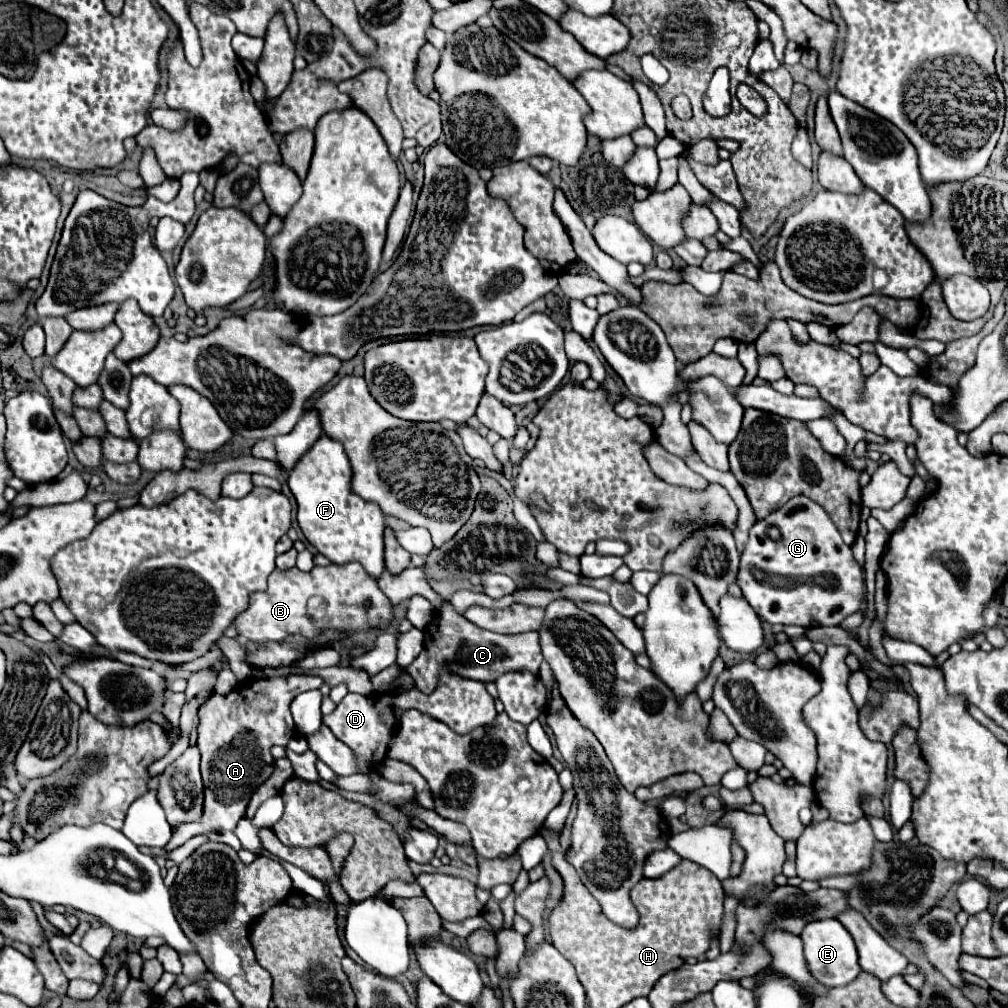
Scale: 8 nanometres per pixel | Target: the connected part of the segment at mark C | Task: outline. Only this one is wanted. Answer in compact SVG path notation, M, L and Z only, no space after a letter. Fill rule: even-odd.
M443 603L435 609L433 621L427 625L425 645L419 657L407 665L407 673L415 679L415 685L425 695L433 693L435 685L439 683L439 675L447 669L459 677L475 679L475 681L495 681L501 673L507 671L521 671L529 669L531 673L539 673L541 663L541 647L537 633L519 633L519 635L501 635L487 629L481 629L459 615L449 603Z

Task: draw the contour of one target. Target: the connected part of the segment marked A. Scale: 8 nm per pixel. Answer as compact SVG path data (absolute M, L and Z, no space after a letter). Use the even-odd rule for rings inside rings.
M289 675L269 677L261 681L243 681L229 695L211 695L199 709L199 751L203 775L203 815L195 823L181 823L173 829L165 851L181 847L199 833L217 829L233 831L243 817L253 791L273 773L273 757L269 747L287 745L295 735L295 725L289 713L291 701L309 689L319 689L321 677Z

